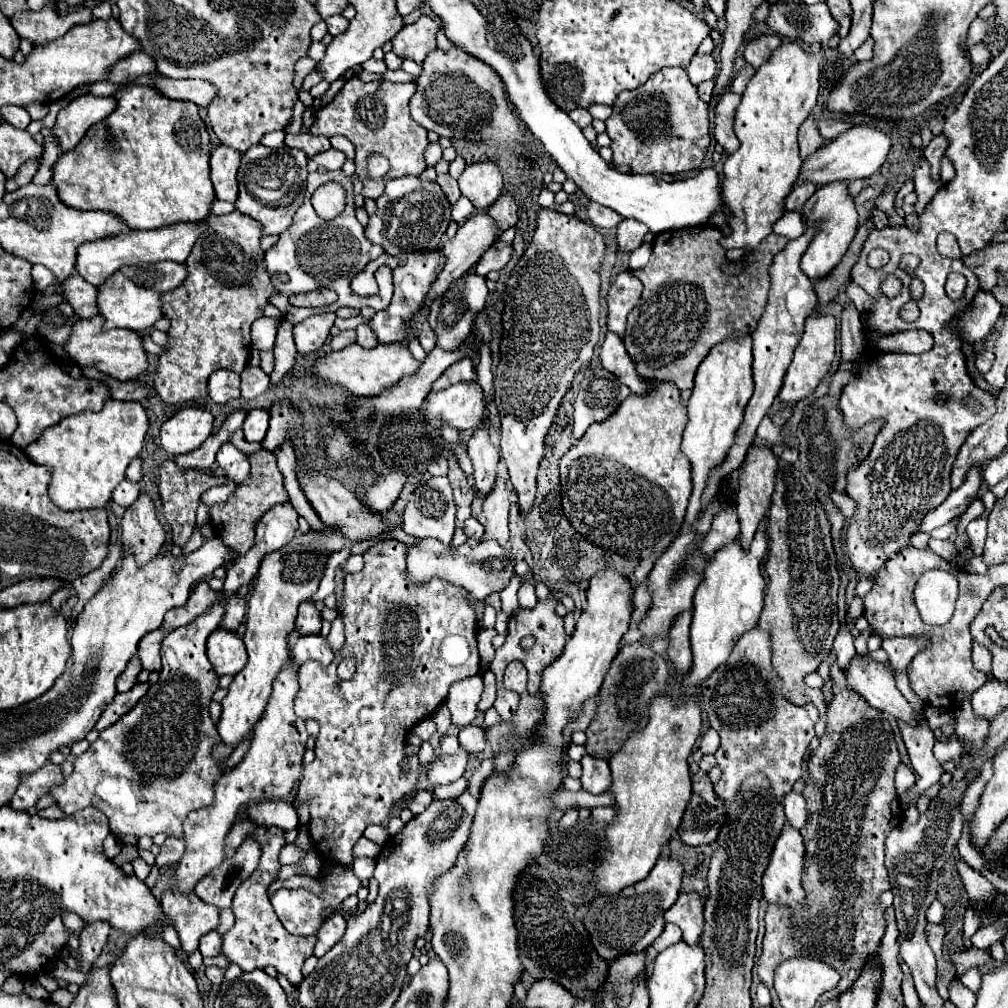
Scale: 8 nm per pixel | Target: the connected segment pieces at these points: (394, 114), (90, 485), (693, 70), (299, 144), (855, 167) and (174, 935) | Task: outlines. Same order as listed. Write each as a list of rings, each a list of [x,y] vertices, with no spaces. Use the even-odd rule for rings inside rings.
[[[354,74],[344,88],[334,96],[330,104],[316,112],[316,120],[310,128],[312,134],[334,136],[342,134],[356,146],[356,174],[362,182],[362,196],[376,200],[388,180],[400,178],[404,174],[422,174],[426,170],[424,148],[428,144],[426,128],[412,120],[410,116],[410,98],[416,94],[416,84],[392,84],[392,82],[362,82],[358,74]],[[378,96],[378,98],[376,98]],[[370,152],[388,154],[390,170],[380,180],[370,180],[364,172],[364,160]]]
[[[108,400],[100,412],[80,412],[44,430],[40,442],[32,442],[24,452],[32,462],[52,470],[48,496],[60,510],[106,508],[130,460],[140,454],[146,430],[148,416],[140,402]]]
[[[694,54],[690,66],[686,68],[690,80],[694,86],[698,86],[704,80],[712,80],[716,76],[716,60],[712,58],[712,54]]]
[[[286,134],[286,146],[300,148],[306,152],[306,156],[314,156],[318,152],[324,152],[330,148],[330,140],[324,136],[312,136],[312,134]]]
[[[850,128],[842,132],[838,138],[820,146],[814,154],[810,154],[800,168],[798,184],[810,182],[816,186],[824,186],[830,182],[850,182],[858,178],[868,178],[886,162],[890,150],[890,138],[876,128]]]
[[[166,926],[166,928],[162,930],[162,936],[164,936],[164,942],[170,944],[176,952],[180,952],[180,954],[184,952],[184,950],[182,950],[182,944],[180,944],[180,940],[178,940],[178,932],[176,932],[172,926]]]

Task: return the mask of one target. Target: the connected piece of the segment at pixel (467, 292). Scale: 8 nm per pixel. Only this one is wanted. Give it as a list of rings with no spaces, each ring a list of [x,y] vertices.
[[[464,274],[460,280],[456,280],[444,294],[436,296],[430,304],[430,314],[428,314],[428,322],[432,326],[432,330],[438,336],[438,344],[442,350],[454,350],[456,346],[460,346],[460,342],[464,342],[468,338],[468,334],[472,332],[472,322],[474,316],[484,310],[488,298],[488,288],[486,288],[486,278],[478,276],[478,274]]]

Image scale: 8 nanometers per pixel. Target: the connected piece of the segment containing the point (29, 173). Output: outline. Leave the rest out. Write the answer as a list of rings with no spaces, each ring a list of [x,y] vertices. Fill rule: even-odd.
[[[40,158],[40,160],[24,162],[24,164],[18,168],[18,174],[6,182],[6,190],[10,192],[10,190],[16,190],[16,188],[20,188],[20,186],[28,184],[28,182],[32,180],[32,176],[38,172],[40,164],[42,164],[42,158]]]

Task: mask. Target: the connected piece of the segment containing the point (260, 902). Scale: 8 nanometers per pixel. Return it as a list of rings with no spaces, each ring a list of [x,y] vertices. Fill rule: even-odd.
[[[248,818],[236,822],[230,830],[230,834],[226,836],[224,842],[224,850],[226,856],[232,856],[236,852],[236,848],[242,846],[242,842],[252,836],[256,842],[260,842],[260,864],[254,870],[254,874],[240,884],[240,888],[234,894],[234,902],[232,902],[232,912],[236,914],[236,922],[234,926],[224,934],[224,944],[222,944],[222,952],[226,954],[226,958],[234,964],[238,964],[242,970],[250,972],[256,968],[266,968],[266,966],[274,966],[278,972],[282,972],[294,986],[302,982],[302,964],[308,956],[312,956],[314,944],[316,944],[316,936],[304,938],[304,936],[294,936],[290,934],[282,922],[278,920],[272,904],[268,902],[268,886],[270,882],[274,882],[276,872],[280,868],[278,864],[278,852],[284,846],[284,832],[276,830],[276,828],[260,828],[254,822],[250,822]],[[252,922],[258,922],[256,926],[252,926]]]

